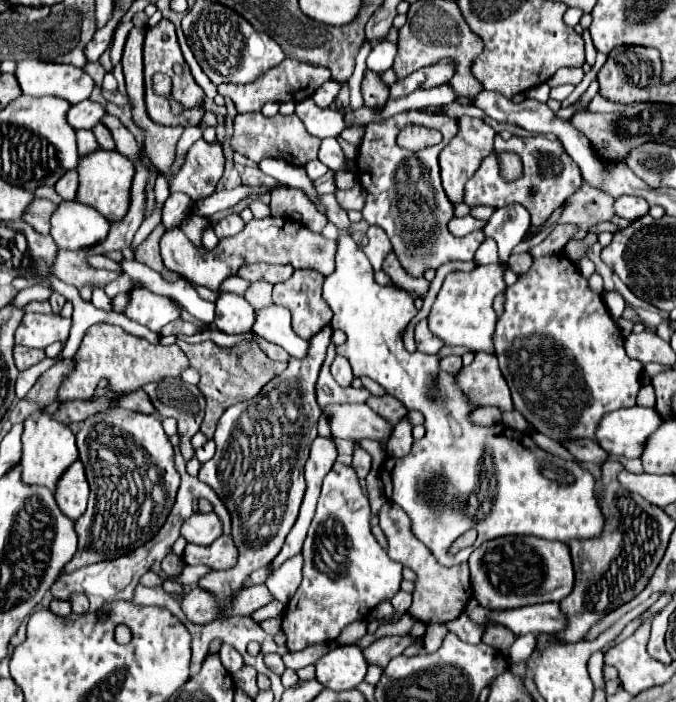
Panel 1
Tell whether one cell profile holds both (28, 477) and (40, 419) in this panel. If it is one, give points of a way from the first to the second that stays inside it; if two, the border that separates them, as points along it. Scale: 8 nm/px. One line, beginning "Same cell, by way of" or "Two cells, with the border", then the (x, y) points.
Same cell, by way of (36, 438)

